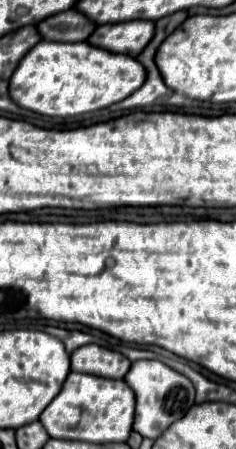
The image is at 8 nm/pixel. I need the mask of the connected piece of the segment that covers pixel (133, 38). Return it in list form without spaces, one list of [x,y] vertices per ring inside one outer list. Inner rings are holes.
[[[126,21],[120,25],[98,25],[88,37],[90,45],[136,57],[154,37],[152,21]]]

